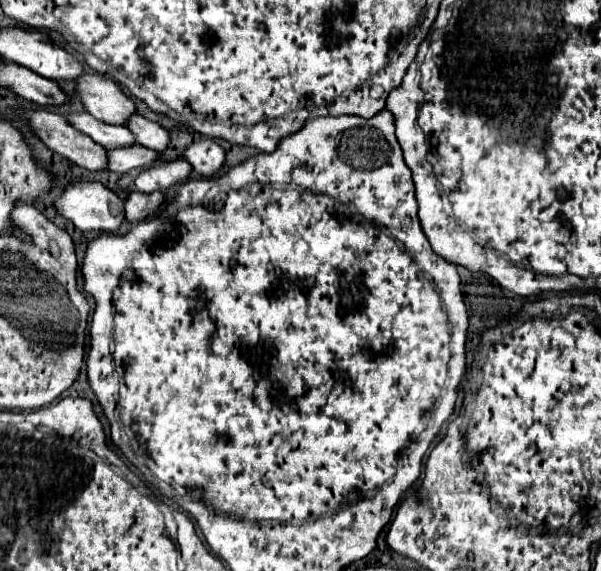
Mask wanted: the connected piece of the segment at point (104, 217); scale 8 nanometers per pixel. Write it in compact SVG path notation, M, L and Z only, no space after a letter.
M80 182L66 188L66 192L54 202L62 216L74 222L80 230L98 230L98 232L118 232L124 224L124 198L120 198L116 192L108 190L100 182Z

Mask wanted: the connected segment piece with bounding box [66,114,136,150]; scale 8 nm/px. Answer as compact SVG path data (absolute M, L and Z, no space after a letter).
M68 114L66 120L104 148L128 148L128 144L136 144L136 138L132 132L128 132L126 126L114 126L114 124L102 124L90 114Z

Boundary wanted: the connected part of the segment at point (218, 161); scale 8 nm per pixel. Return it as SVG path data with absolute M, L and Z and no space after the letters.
M200 140L186 150L186 160L200 176L214 176L224 166L226 152L214 140Z

